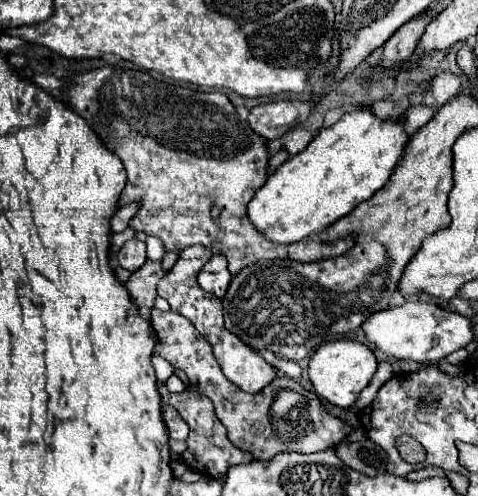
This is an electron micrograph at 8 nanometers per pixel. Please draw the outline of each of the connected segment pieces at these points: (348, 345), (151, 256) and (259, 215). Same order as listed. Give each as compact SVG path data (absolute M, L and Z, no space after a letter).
M332 340L322 344L308 364L308 378L314 386L314 392L338 408L350 408L356 402L358 392L368 386L374 372L376 358L372 350L354 340Z
M150 236L150 238L146 240L146 246L148 246L148 260L160 262L162 256L164 256L164 246L162 246L162 242L158 242L158 238Z
M364 106L360 112L352 110L344 114L334 126L322 128L318 136L302 150L300 154L288 158L276 172L266 180L266 184L256 192L256 196L248 202L248 218L254 224L256 230L260 230L266 238L278 244L292 244L306 236L312 236L328 226L332 226L336 220L350 214L360 202L366 198L372 198L376 190L380 190L394 166L400 162L404 148L408 142L408 134L404 132L404 122L386 122L372 114L368 106Z

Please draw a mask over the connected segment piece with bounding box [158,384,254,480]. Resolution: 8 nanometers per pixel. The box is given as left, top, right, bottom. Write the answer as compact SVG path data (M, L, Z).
M164 384L158 388L160 396L162 396L162 404L170 404L174 406L182 418L186 420L186 424L190 426L190 434L186 438L186 444L188 444L188 450L182 454L182 460L188 468L204 474L204 476L210 476L210 478L216 478L216 480L222 480L228 472L230 466L236 466L236 464L248 464L252 462L252 454L248 452L242 452L240 448L236 448L230 440L228 440L228 432L226 428L222 426L222 422L216 418L214 414L214 406L210 402L210 398L206 398L204 394L196 392L194 388L186 388L184 392L170 392Z

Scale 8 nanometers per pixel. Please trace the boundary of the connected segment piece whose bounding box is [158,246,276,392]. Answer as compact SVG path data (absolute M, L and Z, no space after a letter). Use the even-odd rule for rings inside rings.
M190 246L182 252L182 256L178 258L178 262L174 264L174 268L160 278L158 282L158 296L166 298L168 304L172 306L174 312L182 314L184 318L188 318L196 330L200 330L204 334L204 338L210 342L210 346L214 348L214 358L218 360L224 376L234 382L240 390L244 392L260 392L264 386L268 386L274 378L276 378L276 370L252 348L248 348L240 338L236 338L234 334L230 334L224 328L224 320L222 320L222 302L218 298L214 298L212 294L206 294L198 284L196 284L196 276L198 270L212 258L212 252L206 246Z

